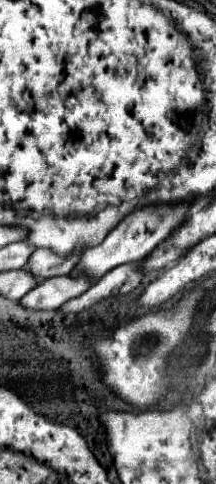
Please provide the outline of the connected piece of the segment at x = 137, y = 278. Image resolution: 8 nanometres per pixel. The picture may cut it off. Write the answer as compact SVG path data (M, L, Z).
M143 261L125 263L121 267L115 267L111 273L107 273L99 281L95 281L83 295L71 299L61 309L63 311L71 311L71 313L79 313L83 309L89 309L91 305L95 305L97 301L101 301L105 297L125 295L125 293L133 291L135 287L141 285L141 281L145 277L141 267L143 267Z

